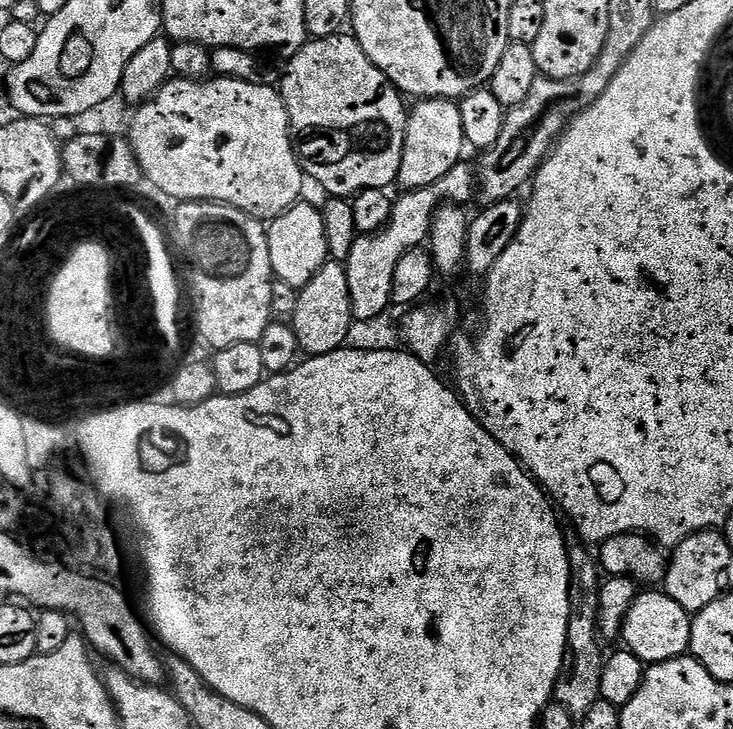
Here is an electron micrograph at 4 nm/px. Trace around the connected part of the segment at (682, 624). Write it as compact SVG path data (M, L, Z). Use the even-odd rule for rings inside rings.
M644 590L626 614L622 644L645 665L661 664L685 655L692 646L692 616L663 590Z

